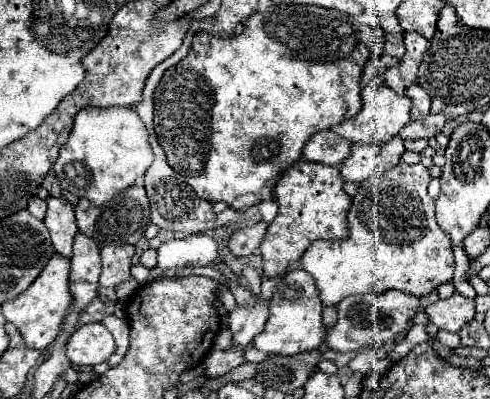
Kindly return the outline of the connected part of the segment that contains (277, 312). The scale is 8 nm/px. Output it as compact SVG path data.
M295 269L281 277L281 281L275 285L275 293L269 301L269 319L265 323L263 333L259 333L253 341L255 349L265 353L281 353L281 355L297 355L311 349L317 349L323 341L325 329L321 321L323 303L319 299L319 291L315 285L315 279L303 271Z

